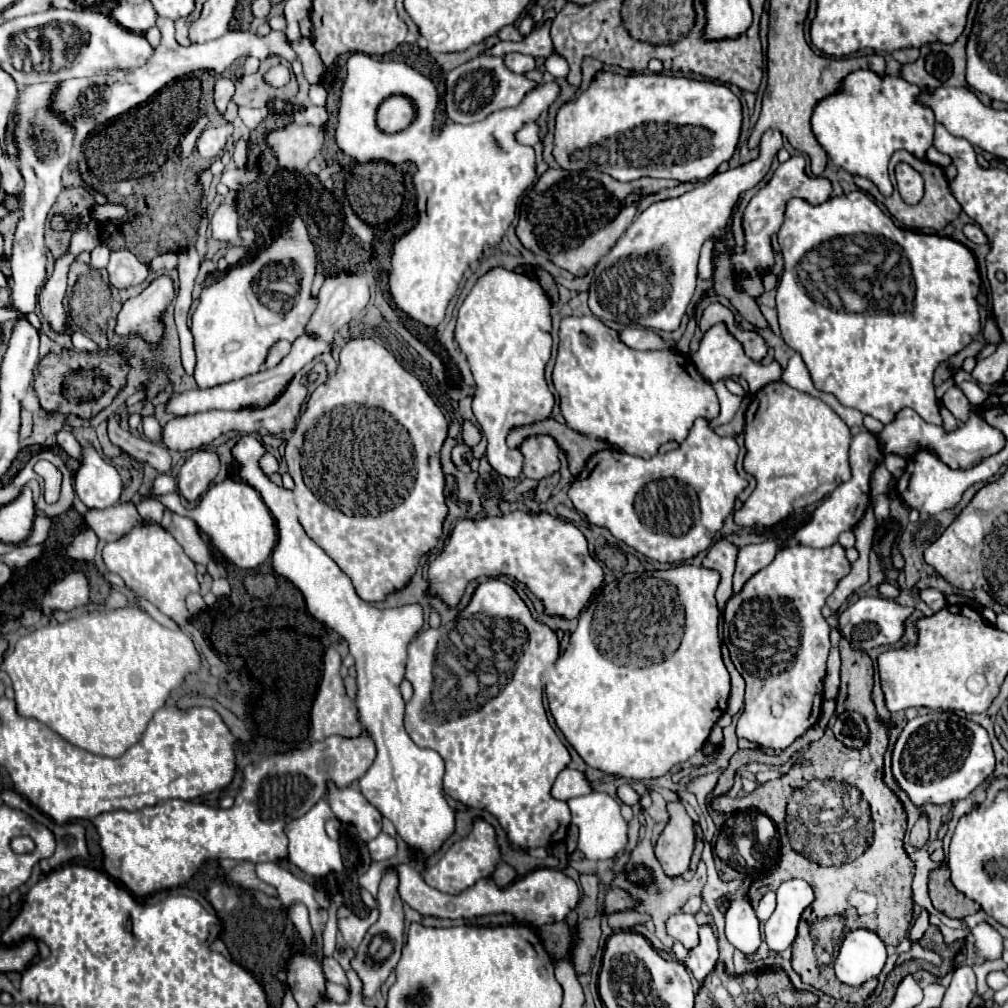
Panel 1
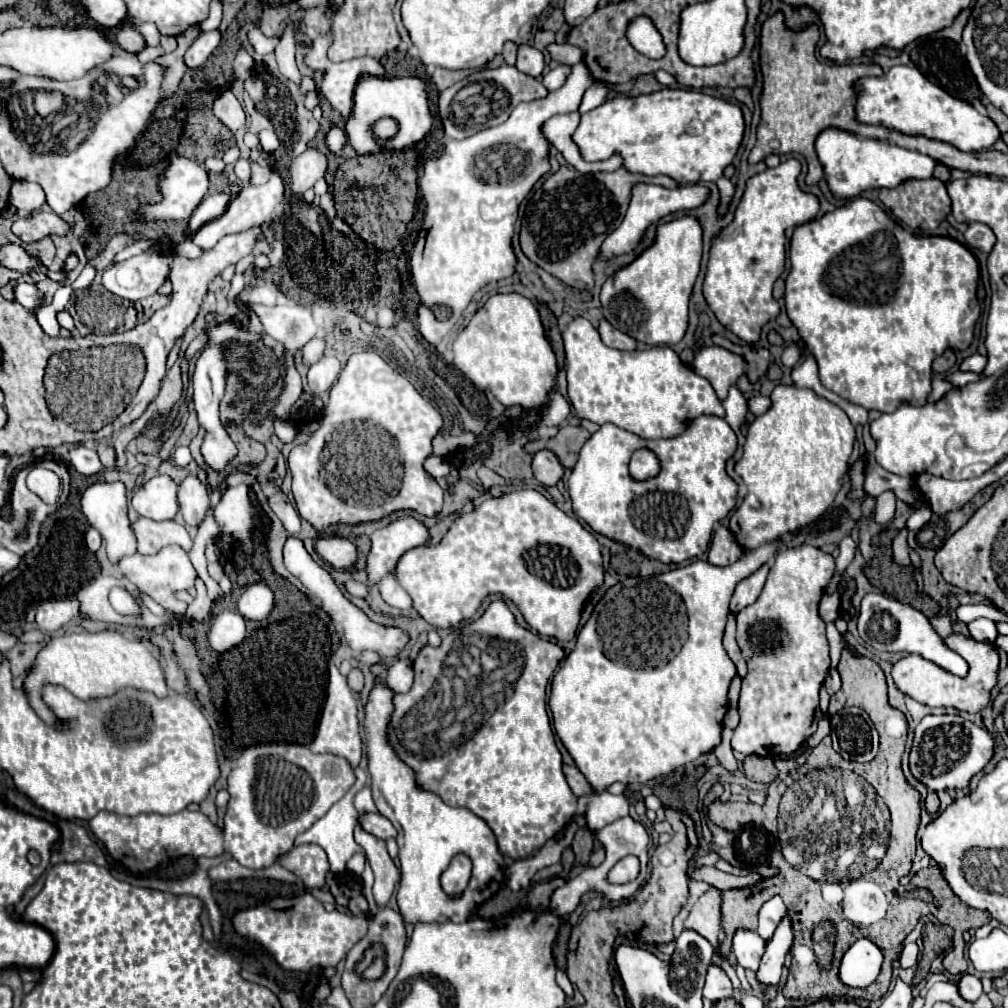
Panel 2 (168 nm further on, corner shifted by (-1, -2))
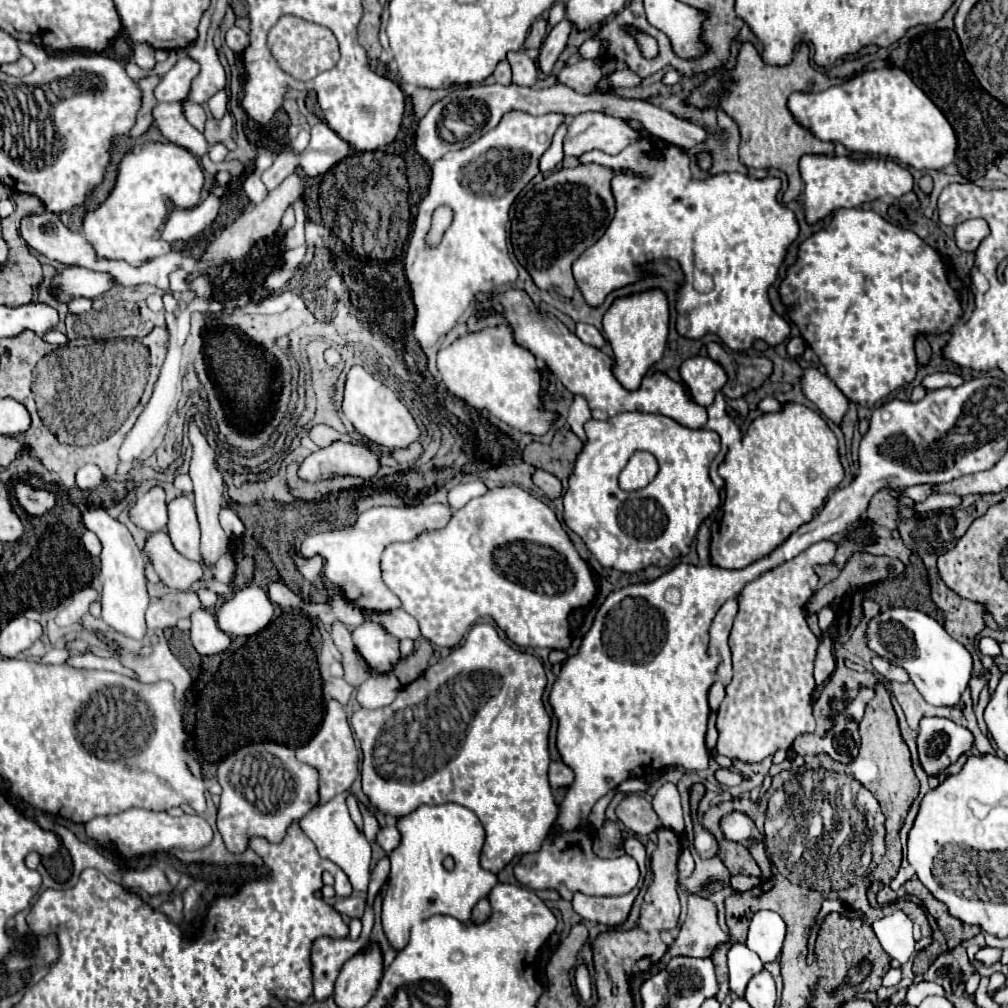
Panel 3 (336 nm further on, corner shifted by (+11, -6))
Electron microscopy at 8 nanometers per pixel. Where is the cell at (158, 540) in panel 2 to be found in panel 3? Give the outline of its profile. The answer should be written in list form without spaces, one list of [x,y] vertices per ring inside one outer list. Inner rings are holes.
[[[156,533],[146,541],[146,555],[152,559],[160,581],[172,591],[192,591],[192,585],[200,579],[202,569],[198,563],[182,557],[166,533]]]

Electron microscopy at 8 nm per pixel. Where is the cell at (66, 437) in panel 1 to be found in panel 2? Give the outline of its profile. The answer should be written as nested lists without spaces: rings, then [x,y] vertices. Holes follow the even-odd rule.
[[[78,445],[70,449],[70,465],[82,475],[94,475],[102,469],[98,453],[88,445]]]

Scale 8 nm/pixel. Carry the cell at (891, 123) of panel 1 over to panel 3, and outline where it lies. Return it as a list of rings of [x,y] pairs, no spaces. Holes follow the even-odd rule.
[[[804,155],[800,159],[800,175],[804,181],[804,217],[808,225],[816,225],[820,219],[840,207],[860,207],[866,201],[880,197],[902,197],[912,189],[912,175],[890,159],[854,161],[850,157],[826,157]]]

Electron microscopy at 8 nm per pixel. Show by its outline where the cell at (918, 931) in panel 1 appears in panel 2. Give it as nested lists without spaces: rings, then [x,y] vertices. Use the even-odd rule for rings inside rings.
[[[904,945],[902,955],[900,955],[900,965],[902,967],[914,967],[918,961],[918,945]]]

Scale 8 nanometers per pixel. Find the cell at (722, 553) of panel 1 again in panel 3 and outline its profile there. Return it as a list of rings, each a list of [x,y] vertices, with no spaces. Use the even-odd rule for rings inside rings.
[[[700,525],[698,529],[698,557],[702,563],[708,563],[708,547],[710,547],[710,531],[706,525]]]

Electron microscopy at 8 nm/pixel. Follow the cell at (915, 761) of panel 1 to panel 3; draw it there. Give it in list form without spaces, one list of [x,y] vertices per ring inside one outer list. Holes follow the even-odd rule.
[[[924,717],[918,733],[918,755],[926,773],[938,775],[974,745],[974,735],[942,717]]]

